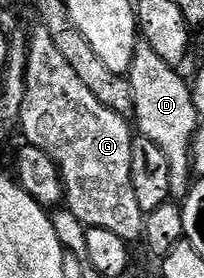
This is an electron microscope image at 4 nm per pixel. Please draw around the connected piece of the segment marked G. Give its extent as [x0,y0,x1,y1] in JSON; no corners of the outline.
[19,26,146,242]

